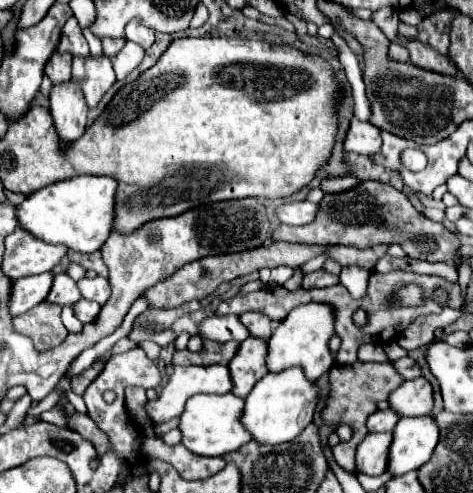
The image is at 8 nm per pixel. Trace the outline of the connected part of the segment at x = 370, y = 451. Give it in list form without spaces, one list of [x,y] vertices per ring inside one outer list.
[[[368,433],[360,447],[356,449],[356,475],[380,475],[388,463],[388,447],[392,443],[392,433]]]

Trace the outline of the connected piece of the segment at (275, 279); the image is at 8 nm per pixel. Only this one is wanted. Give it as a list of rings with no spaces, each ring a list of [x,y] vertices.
[[[279,266],[271,270],[269,283],[272,285],[283,285],[292,277],[294,269],[288,266]]]

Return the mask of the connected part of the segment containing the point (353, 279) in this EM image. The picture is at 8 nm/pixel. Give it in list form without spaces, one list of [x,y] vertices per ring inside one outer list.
[[[342,267],[340,283],[348,289],[354,299],[362,299],[368,293],[368,277],[370,271],[362,267]]]

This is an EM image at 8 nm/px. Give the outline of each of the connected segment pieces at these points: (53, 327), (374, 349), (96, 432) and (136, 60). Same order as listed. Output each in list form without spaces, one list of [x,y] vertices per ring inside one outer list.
[[[42,301],[24,315],[14,317],[14,331],[28,335],[34,341],[34,347],[40,351],[54,349],[68,335],[68,329],[60,321],[60,309],[60,305]]]
[[[364,343],[358,349],[358,361],[388,361],[382,345],[374,345],[374,343]]]
[[[77,412],[74,417],[68,417],[68,425],[70,425],[70,429],[78,431],[84,439],[88,439],[96,447],[98,455],[104,455],[104,453],[112,451],[112,443],[108,441],[106,433],[88,415],[80,415]]]
[[[126,41],[124,49],[116,57],[112,57],[112,65],[114,65],[116,77],[124,79],[134,67],[140,65],[142,59],[144,59],[144,49],[138,43],[134,43],[134,41]]]

